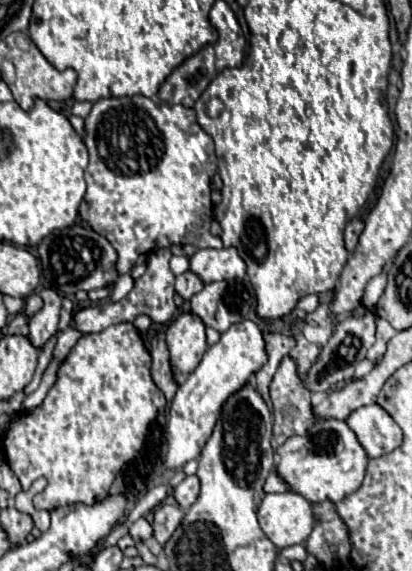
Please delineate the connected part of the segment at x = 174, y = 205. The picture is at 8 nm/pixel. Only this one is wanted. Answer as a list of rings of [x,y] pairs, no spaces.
[[[125,96],[101,98],[93,104],[85,118],[85,146],[89,150],[89,166],[85,168],[87,192],[79,206],[81,218],[103,234],[119,254],[119,274],[129,273],[141,254],[173,244],[191,244],[195,248],[223,248],[219,236],[209,232],[213,220],[211,174],[217,170],[217,156],[211,136],[199,126],[193,108],[155,102],[153,98]]]

